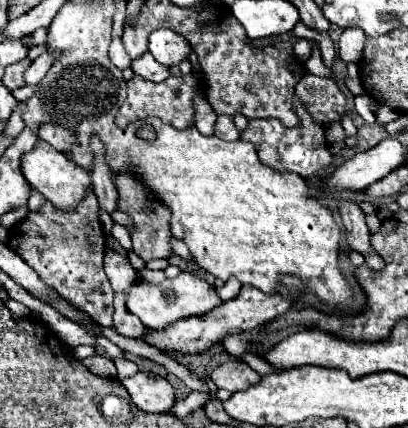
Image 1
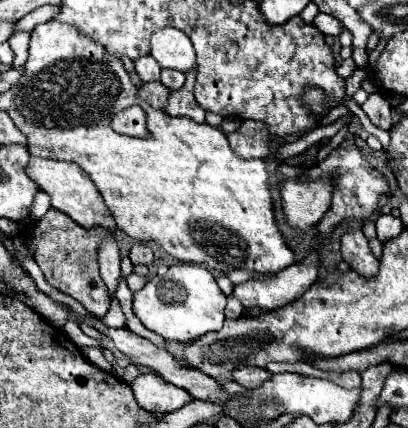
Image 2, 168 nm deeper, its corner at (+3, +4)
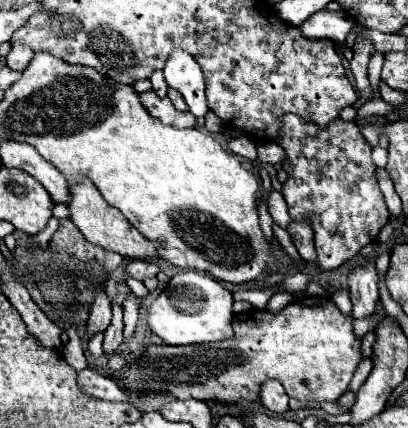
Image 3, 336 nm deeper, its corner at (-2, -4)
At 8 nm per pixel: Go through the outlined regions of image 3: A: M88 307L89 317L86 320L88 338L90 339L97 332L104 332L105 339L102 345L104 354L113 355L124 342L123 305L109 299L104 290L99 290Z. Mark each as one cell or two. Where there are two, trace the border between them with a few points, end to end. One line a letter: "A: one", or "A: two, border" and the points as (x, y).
A: two, border (113, 300), (110, 303), (111, 318), (104, 331)

